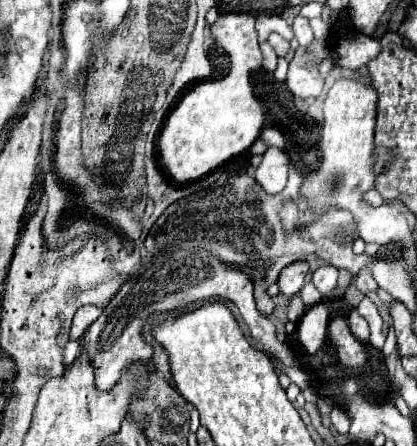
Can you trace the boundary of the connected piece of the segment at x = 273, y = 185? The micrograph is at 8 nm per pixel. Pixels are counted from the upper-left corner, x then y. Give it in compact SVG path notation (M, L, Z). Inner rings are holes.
M267 148L261 164L255 170L255 180L269 194L279 194L287 182L289 158L279 148Z

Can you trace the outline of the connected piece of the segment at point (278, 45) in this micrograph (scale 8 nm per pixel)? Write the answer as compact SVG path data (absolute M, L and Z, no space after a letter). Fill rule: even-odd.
M271 34L271 36L267 38L267 42L273 46L273 50L277 52L277 56L285 56L287 50L289 50L289 42L283 40L279 34Z

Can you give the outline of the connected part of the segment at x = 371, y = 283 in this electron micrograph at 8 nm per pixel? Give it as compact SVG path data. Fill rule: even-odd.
M359 272L357 274L357 290L367 294L367 292L377 292L377 284L369 272Z

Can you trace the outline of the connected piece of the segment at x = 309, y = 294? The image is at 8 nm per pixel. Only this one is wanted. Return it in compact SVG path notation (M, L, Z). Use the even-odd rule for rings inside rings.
M307 283L300 292L300 297L306 307L312 307L322 301L321 293L312 283Z

